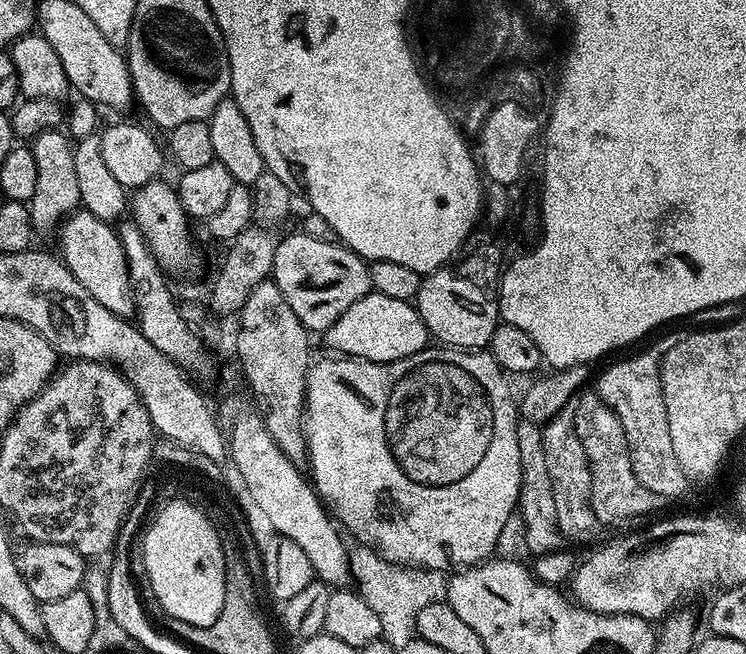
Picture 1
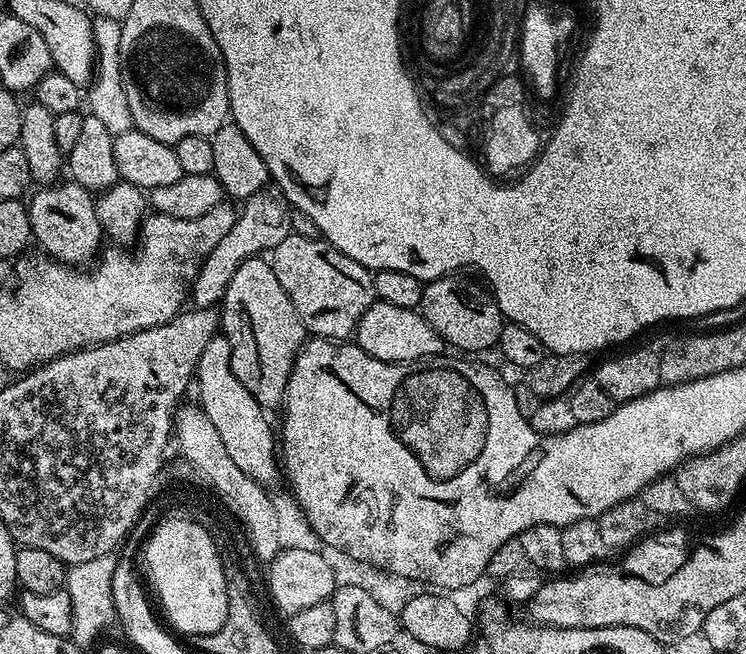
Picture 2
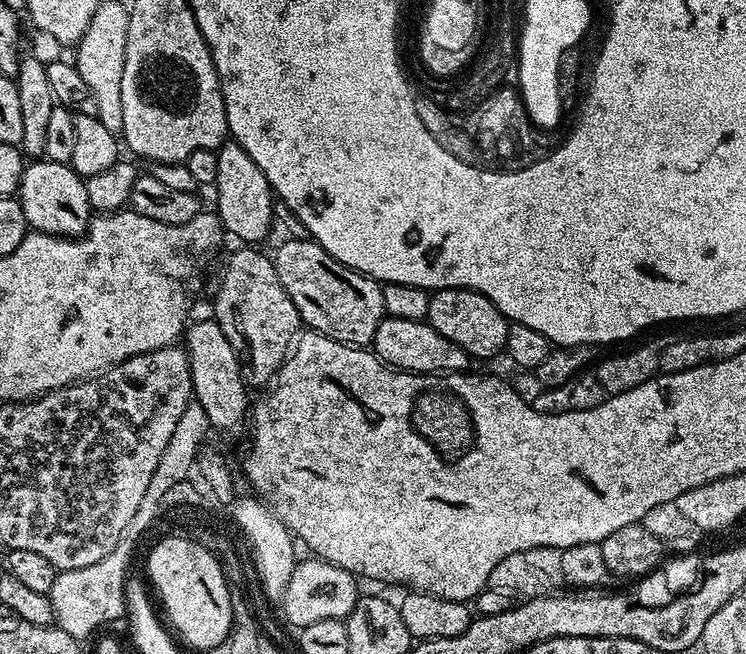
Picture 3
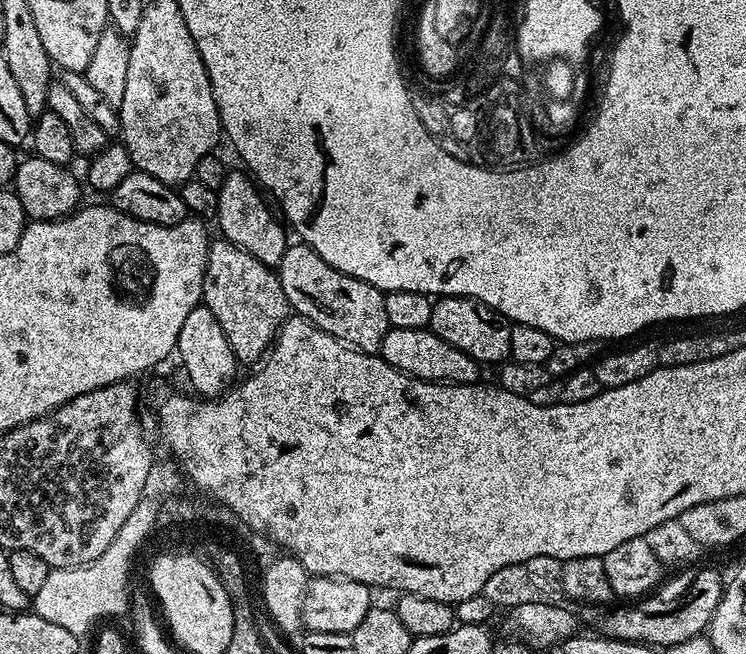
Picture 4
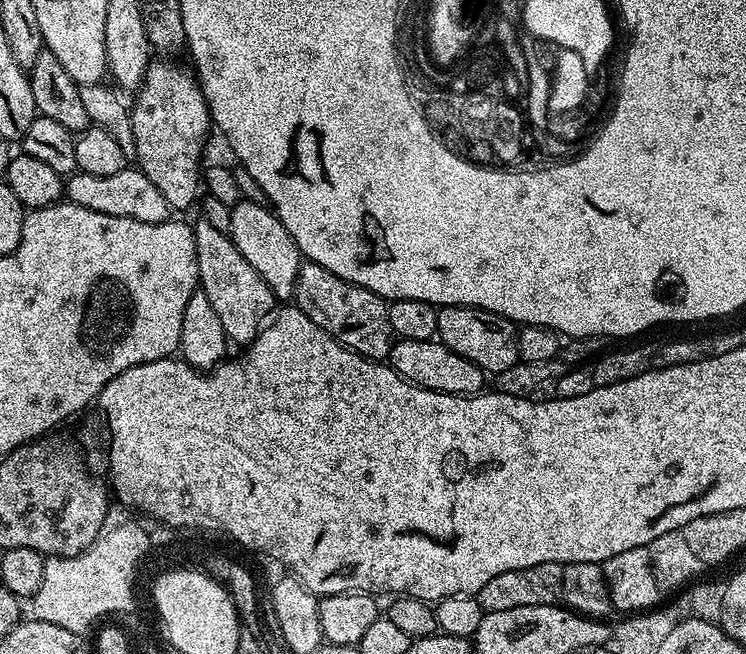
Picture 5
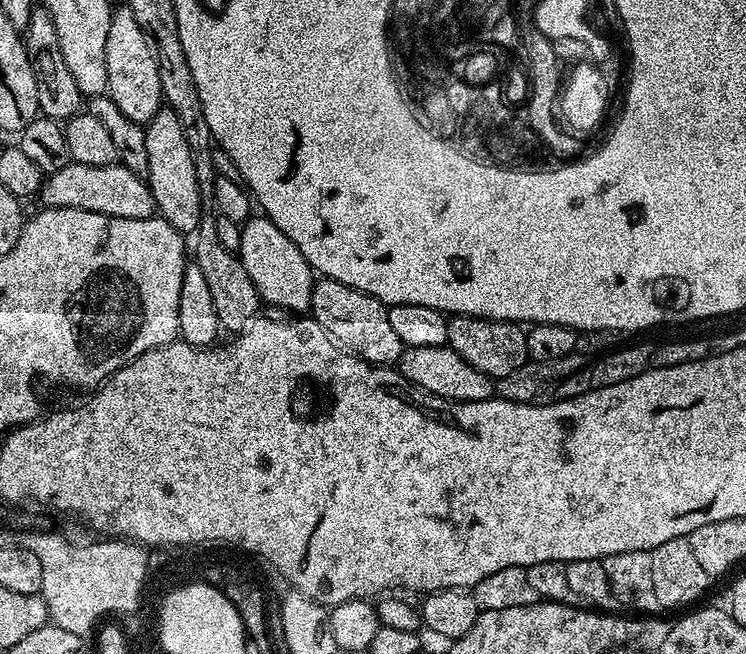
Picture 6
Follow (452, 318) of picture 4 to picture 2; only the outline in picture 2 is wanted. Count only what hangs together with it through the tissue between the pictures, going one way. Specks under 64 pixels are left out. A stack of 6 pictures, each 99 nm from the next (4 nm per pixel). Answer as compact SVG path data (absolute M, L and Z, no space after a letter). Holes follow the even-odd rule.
M455 275L442 280L430 280L424 284L424 293L420 299L419 311L428 325L434 329L445 345L461 348L461 353L476 354L488 348L500 339L500 331L506 323L495 299L483 287L479 288L472 280L456 280Z

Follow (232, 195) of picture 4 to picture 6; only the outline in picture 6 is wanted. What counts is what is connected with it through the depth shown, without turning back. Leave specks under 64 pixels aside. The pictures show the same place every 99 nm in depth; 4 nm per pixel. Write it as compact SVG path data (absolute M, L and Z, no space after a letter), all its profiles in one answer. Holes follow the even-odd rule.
M263 214L253 215L241 227L242 242L239 257L242 266L246 266L246 274L250 274L250 282L254 282L254 290L258 290L261 301L265 305L273 304L276 308L285 308L288 314L304 314L312 307L312 285L314 270L306 262L302 250L274 226L274 222Z

